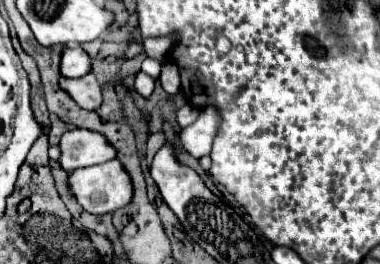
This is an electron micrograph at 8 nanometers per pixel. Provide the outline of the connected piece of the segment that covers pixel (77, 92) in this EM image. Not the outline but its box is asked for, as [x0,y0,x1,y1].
[59,73,101,111]

